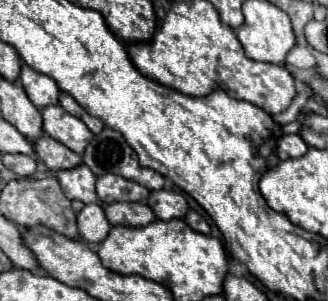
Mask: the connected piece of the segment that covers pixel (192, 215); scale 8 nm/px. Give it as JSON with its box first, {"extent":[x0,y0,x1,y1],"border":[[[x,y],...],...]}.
{"extent":[183,210,209,234],"border":[[[189,210],[189,214],[183,218],[187,222],[187,226],[191,226],[195,232],[201,232],[201,234],[209,234],[209,224],[193,210]]]}

